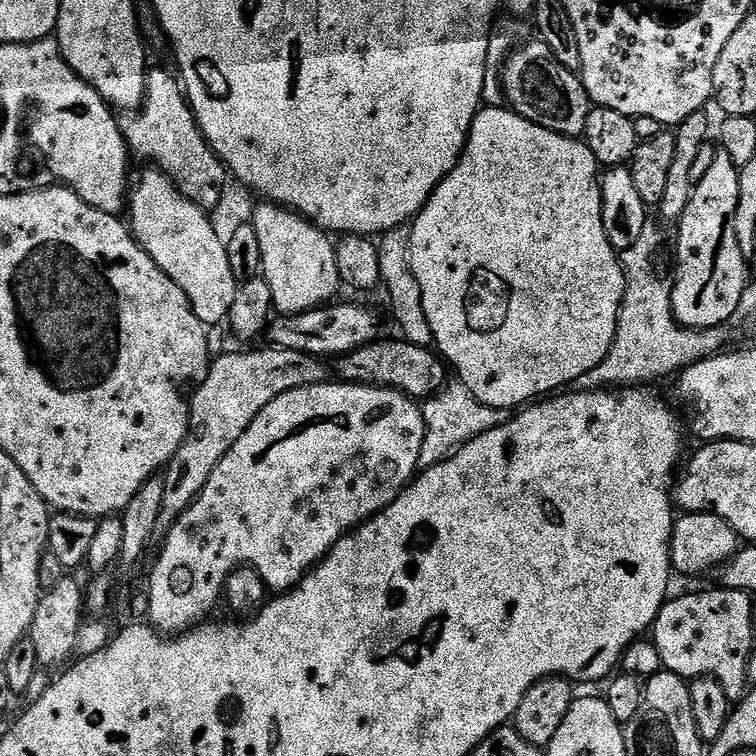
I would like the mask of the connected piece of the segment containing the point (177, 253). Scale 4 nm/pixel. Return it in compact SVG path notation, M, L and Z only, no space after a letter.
M159 170L144 172L135 177L126 201L127 219L130 221L130 231L137 244L143 248L153 264L159 266L177 286L184 291L194 314L205 326L212 324L223 325L230 314L230 306L234 306L234 294L238 281L234 278L234 270L230 270L228 246L223 235L216 233L212 220L207 211L186 199L180 191L172 185L166 173Z

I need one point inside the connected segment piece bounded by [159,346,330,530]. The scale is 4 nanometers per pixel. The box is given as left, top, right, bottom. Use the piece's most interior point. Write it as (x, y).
(239, 385)

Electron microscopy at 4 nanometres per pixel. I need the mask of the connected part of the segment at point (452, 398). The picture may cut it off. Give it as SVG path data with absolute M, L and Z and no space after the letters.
M459 382L445 383L440 391L432 393L423 401L422 411L424 413L424 437L422 438L422 450L418 454L421 469L433 468L435 464L441 464L443 460L447 460L449 456L458 451L463 444L478 438L478 434L486 434L486 430L494 430L506 419L501 409L491 408L478 402L478 398L474 398L474 394L470 394L470 390L466 390L466 386Z

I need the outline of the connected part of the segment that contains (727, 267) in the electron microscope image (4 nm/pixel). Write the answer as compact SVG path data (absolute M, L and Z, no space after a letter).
M717 151L714 162L710 162L710 170L692 189L692 197L681 214L676 232L676 264L674 260L674 279L672 280L672 312L683 328L712 328L724 323L738 309L744 288L750 281L746 258L734 238L734 210L738 210L738 174L739 168L730 162L730 154Z

